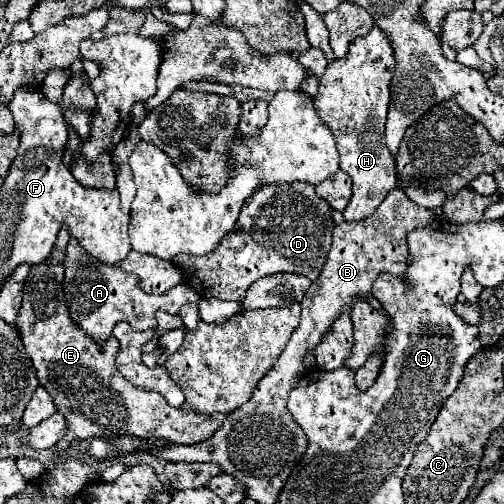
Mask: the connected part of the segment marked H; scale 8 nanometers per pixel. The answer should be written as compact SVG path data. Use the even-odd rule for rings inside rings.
M373 26L367 36L355 38L349 44L345 58L329 62L321 76L319 94L313 100L319 118L329 126L339 150L339 168L353 180L353 196L343 210L345 220L359 222L373 214L381 198L397 186L395 160L385 150L385 118L391 100L389 84L395 74L395 52L389 38L379 26Z

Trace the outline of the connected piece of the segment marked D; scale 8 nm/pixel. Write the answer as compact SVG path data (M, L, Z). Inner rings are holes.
M307 182L289 184L263 184L251 198L245 200L237 230L207 256L177 256L173 262L183 274L183 282L193 286L201 298L219 298L241 302L247 288L271 274L291 272L317 280L331 248L331 206L315 194Z

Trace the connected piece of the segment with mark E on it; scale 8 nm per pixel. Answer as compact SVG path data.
M63 224L51 256L41 264L31 266L23 284L21 310L17 314L17 330L33 366L37 368L39 384L53 396L57 412L69 422L65 438L53 450L63 452L73 440L115 434L161 438L173 444L199 444L211 438L223 424L225 414L201 414L189 402L173 408L159 392L127 382L115 368L115 336L97 342L71 320L63 294L63 258L69 238L71 234Z

